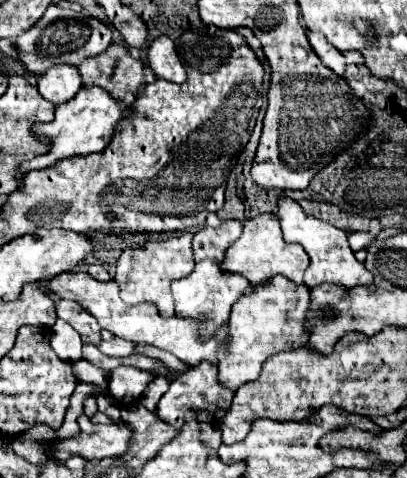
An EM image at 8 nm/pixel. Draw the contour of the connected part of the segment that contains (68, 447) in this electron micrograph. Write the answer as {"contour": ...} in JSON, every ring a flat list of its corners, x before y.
{"contour":[[84,414,78,418,78,426,80,426,80,432,76,436,72,436,72,438,60,438,60,440,52,442,52,458,56,462,66,462,72,456,82,456,84,460,94,460,94,458,102,460,102,458,108,458,108,456,122,456,128,450,132,430,128,430,126,426,92,424,90,418,84,416]]}

